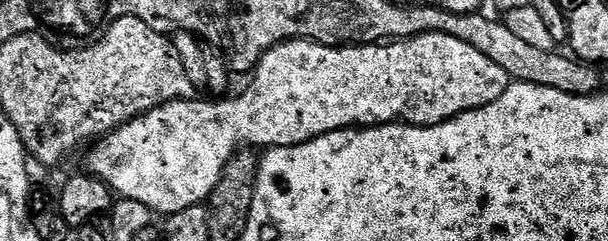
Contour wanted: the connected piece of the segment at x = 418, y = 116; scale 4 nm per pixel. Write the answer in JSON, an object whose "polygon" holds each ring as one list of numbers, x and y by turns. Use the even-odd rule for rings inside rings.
{"polygon":[[438,33,419,35,409,41,339,49,314,41,282,41,263,54,251,80,253,85,247,86,237,101,172,101,127,122,88,150,88,172,109,186,118,198,135,199,135,203,143,203,154,214,168,215,208,202,227,163,242,147,261,145,262,150,291,147,340,129,374,125,442,125,461,113,495,103,511,83,503,67,491,63,487,55,459,39,451,39,451,35]]}

